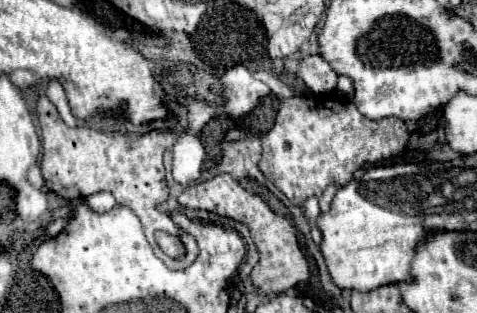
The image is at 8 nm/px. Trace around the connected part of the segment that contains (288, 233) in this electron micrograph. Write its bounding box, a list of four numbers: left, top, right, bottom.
[178,175,310,295]

